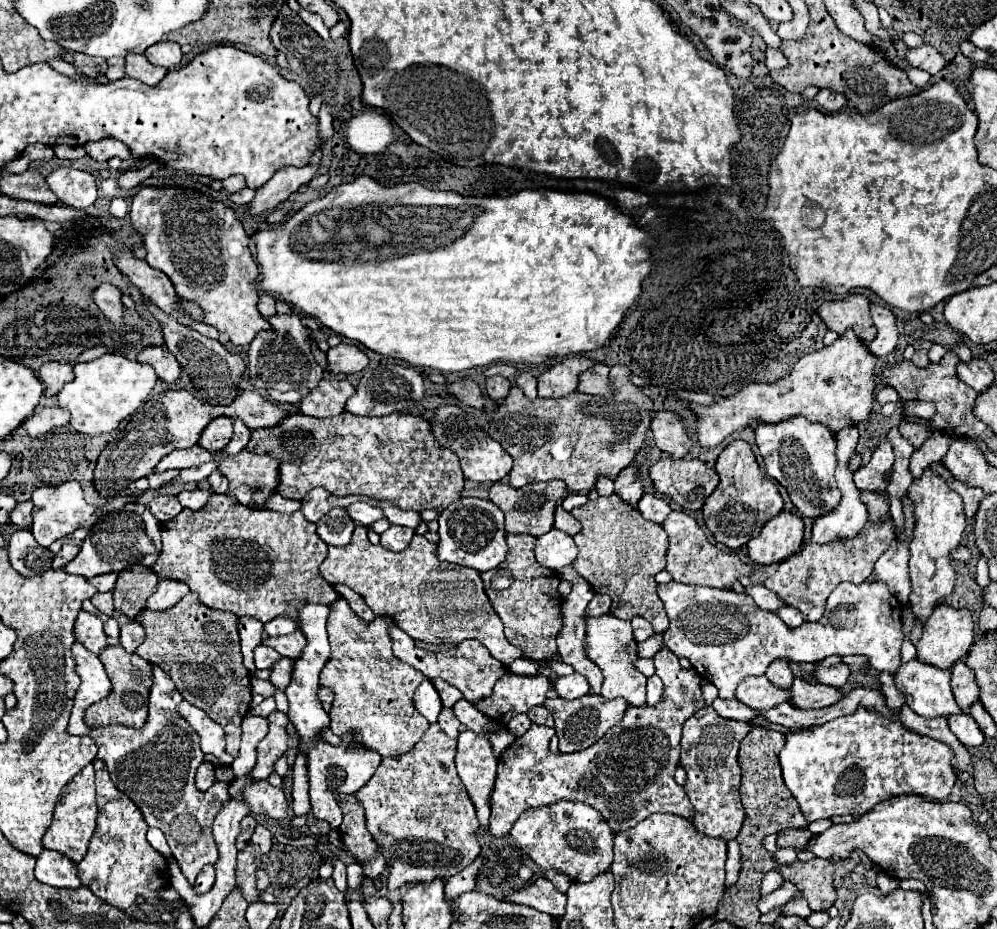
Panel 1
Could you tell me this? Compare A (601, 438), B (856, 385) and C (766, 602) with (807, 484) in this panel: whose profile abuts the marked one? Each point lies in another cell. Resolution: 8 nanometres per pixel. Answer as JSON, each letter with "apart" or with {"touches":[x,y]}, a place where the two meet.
{"A":"apart","B":{"touches":[795,415]},"C":"apart"}

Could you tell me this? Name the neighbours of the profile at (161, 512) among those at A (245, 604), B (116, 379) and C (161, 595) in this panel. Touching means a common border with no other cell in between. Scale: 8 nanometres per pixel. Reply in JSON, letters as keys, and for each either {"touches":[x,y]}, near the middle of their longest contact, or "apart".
{"A":{"touches":[173,517]},"B":"apart","C":"apart"}

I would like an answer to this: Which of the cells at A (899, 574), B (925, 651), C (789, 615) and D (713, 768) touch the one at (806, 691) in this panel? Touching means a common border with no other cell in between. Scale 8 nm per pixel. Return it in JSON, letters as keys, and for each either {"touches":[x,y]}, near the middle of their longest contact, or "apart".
{"A":"apart","B":"apart","C":"apart","D":"apart"}

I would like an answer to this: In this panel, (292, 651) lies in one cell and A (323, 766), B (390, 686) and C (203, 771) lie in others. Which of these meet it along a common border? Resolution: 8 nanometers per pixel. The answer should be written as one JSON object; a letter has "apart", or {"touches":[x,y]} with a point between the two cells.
{"A":{"touches":[306,642]},"B":"apart","C":"apart"}

